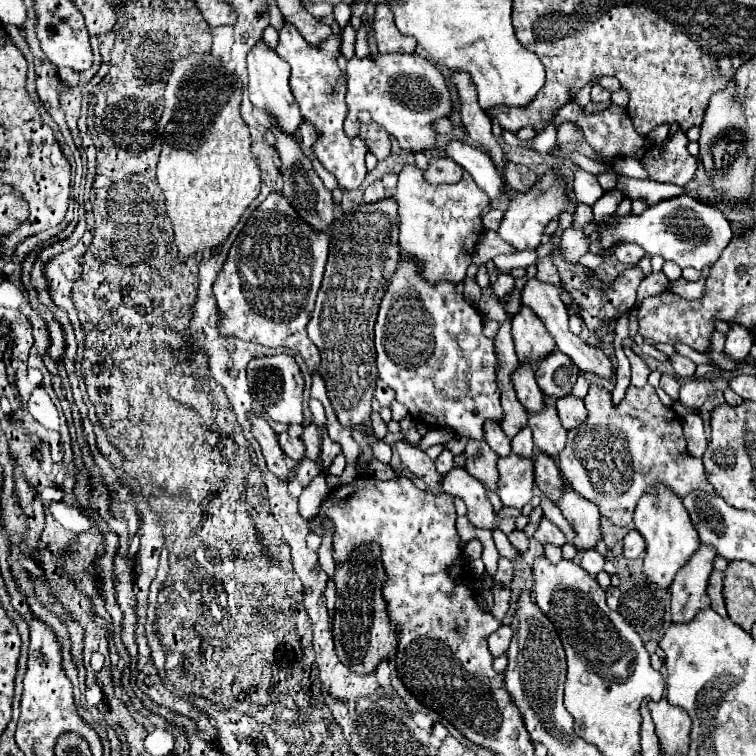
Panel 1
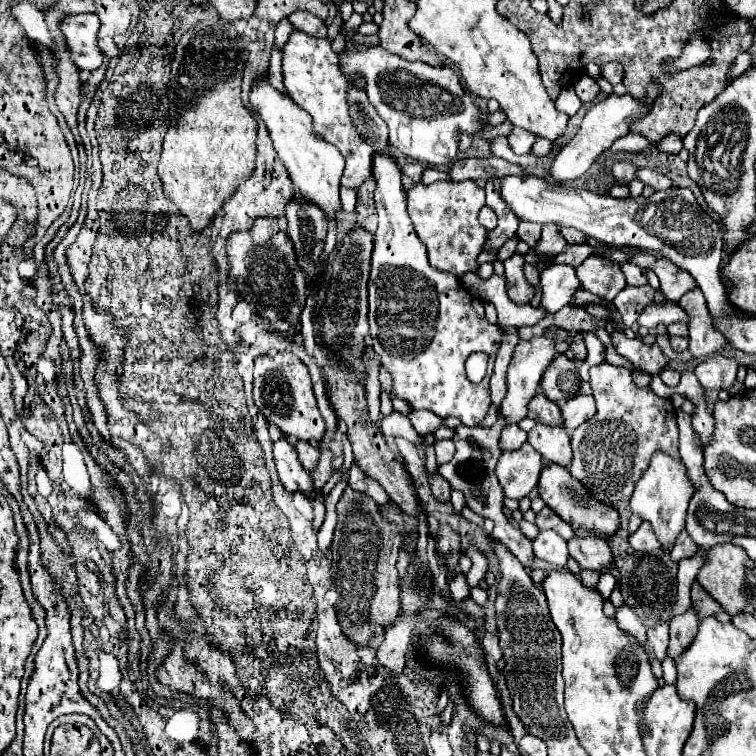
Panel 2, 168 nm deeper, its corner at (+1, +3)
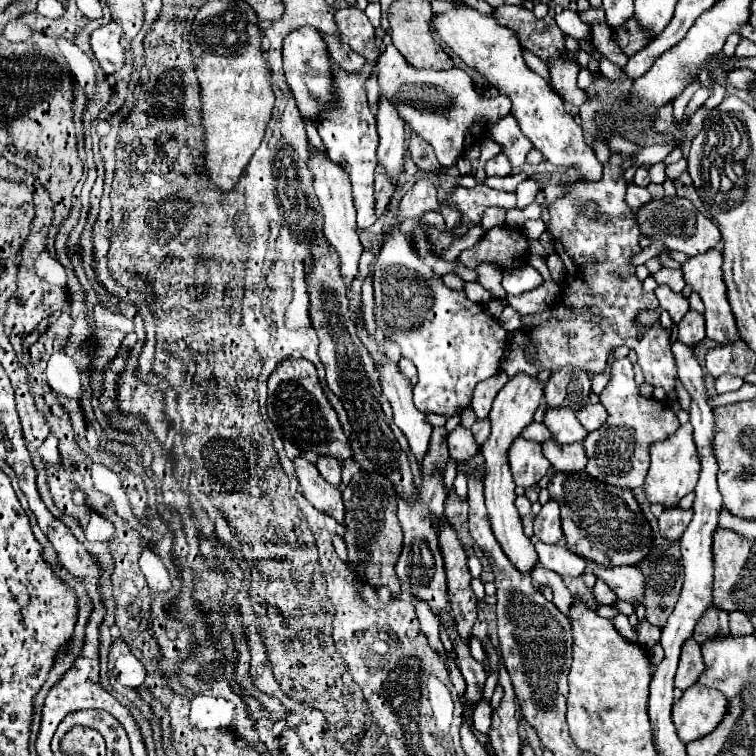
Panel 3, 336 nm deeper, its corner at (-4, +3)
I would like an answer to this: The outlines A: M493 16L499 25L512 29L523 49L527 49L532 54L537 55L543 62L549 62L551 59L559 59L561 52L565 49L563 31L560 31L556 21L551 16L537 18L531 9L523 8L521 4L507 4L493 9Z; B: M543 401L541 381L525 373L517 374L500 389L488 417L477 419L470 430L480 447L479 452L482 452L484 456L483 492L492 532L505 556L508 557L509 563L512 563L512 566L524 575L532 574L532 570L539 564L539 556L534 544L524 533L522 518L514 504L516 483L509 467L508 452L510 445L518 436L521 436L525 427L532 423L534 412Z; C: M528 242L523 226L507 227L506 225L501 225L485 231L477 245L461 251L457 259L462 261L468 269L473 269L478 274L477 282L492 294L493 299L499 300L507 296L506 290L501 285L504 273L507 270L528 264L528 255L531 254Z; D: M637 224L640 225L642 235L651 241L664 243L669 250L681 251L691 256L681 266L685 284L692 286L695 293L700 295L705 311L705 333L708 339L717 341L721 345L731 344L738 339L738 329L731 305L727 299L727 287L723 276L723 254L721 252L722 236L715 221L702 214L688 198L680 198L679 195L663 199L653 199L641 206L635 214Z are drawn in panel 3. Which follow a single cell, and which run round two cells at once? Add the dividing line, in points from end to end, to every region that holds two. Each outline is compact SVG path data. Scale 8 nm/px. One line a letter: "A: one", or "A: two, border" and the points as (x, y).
A: one
B: two, border (488, 417), (491, 431), (481, 447)
C: two, border (473, 269), (480, 262), (487, 262), (505, 271)
D: two, border (719, 244), (705, 251), (691, 256)

